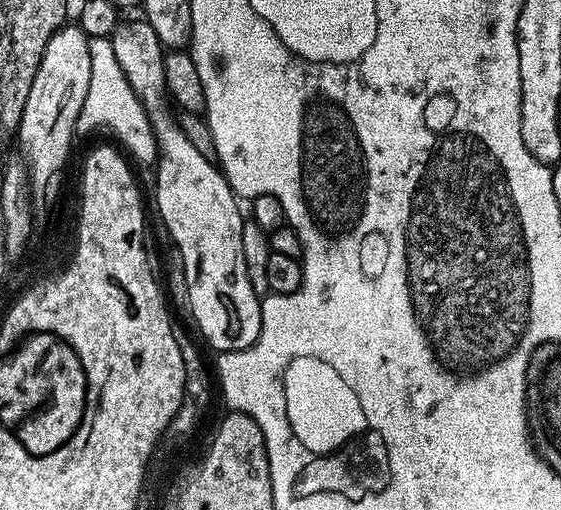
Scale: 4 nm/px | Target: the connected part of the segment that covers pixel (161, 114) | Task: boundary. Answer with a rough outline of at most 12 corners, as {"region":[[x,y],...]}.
{"region":[[143,17],[111,38],[157,142],[157,211],[214,352],[261,332],[238,196],[169,112]]}

